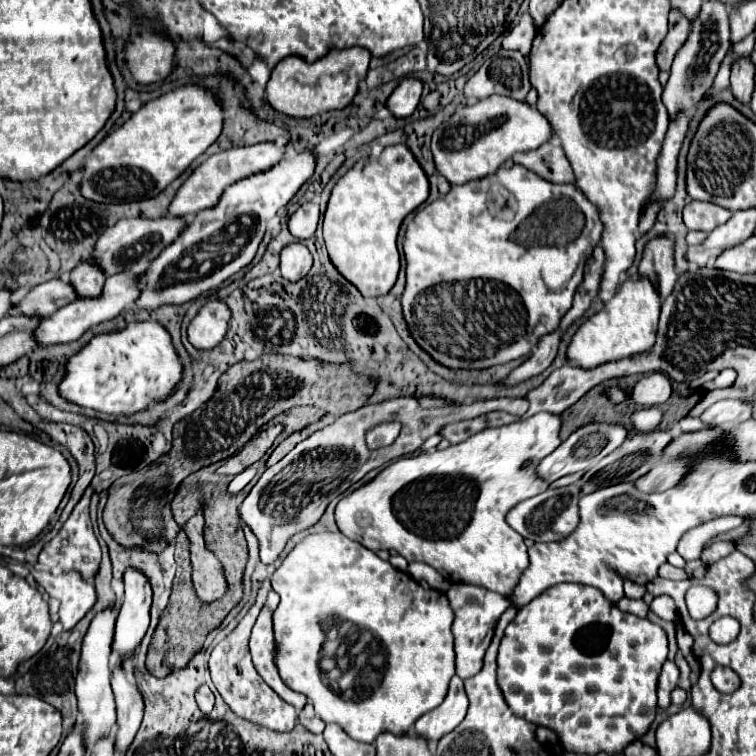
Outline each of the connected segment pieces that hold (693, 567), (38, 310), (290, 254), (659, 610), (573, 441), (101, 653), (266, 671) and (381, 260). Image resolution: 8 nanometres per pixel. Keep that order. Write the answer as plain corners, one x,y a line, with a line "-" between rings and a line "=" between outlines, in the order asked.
701,560
687,562
685,571
689,578
702,578
705,575
706,566
=
49,280
39,286
35,286
29,294
25,294
19,302
15,302
15,310
21,316
51,316
55,314
61,306
73,302
77,296
71,288
71,284
65,284
61,280
=
295,242
283,248
281,252
281,276
289,282
297,282
307,276
307,272
313,266
311,252
307,250
305,244
=
659,596
659,598
655,598
655,600
651,602
651,610
653,610
659,618
663,618
663,620
667,620
667,622
673,622
673,624
677,626
677,608
675,608
675,604
673,604
673,600
671,600
669,596
=
595,422
595,424
581,426
577,432
573,432
563,444
559,444
549,456
545,456
537,464
537,474
539,474
539,478
543,478
547,482
555,482
561,476
587,470
589,466
597,464
607,454
611,454
615,448
619,448
621,442
625,440
625,436
627,436
627,430
623,426
619,426
619,424
597,424
=
113,604
105,610
101,610
89,624
89,630
81,644
81,658
79,658
79,672
77,672
77,700
79,700
79,720
85,724
85,746
91,748
101,736
109,734
117,720
115,710
115,698
111,692
111,646
113,646
113,628
115,628
115,616
117,616
119,604
=
271,590
269,596
267,596
267,602
265,602
265,606
261,608
259,618
257,618
255,626
253,626
249,648
251,648
253,664
255,664
257,672
261,674
261,678
263,678
285,702
289,702
291,706
295,706
297,712
301,712
301,706
307,704
307,698
305,698
303,694
297,694
297,692
289,690
289,688
281,682
281,676
279,676
277,666
275,666
275,662
273,662
273,658
275,658
275,644
273,644
271,614
273,614
273,610
277,608
277,604
279,604
279,596
=
401,144
385,148
379,158
367,158
367,160
361,158
335,184
323,218
323,238
329,252
329,260
333,262
337,272
341,272
341,276
347,278
347,282
357,286
363,298
377,298
393,288
399,272
399,252
395,240
399,226
409,212
413,212
417,206
421,206
427,200
427,196
429,196
429,180
421,170
421,166
417,164
417,160
413,158
413,154
409,152
409,148

